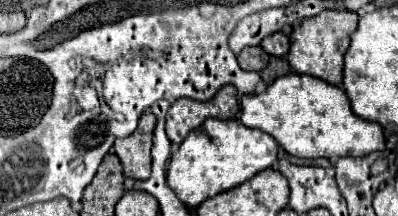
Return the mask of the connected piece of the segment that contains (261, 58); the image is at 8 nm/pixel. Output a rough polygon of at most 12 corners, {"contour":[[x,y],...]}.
{"contour":[[260,46],[244,48],[238,64],[244,70],[266,68],[270,56]]}

